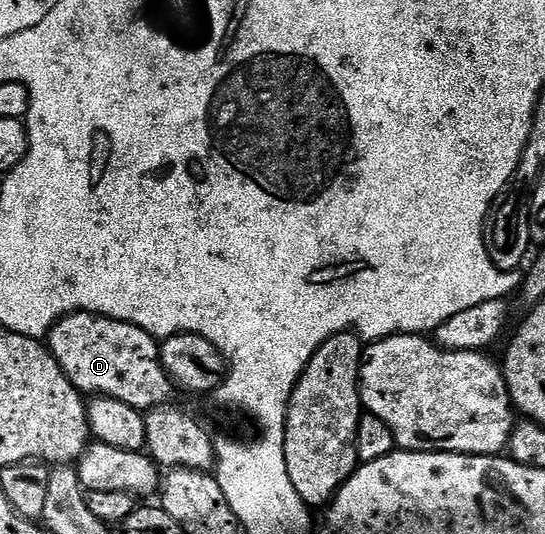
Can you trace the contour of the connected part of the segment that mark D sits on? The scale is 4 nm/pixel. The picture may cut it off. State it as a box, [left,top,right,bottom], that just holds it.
[46,312,174,412]

